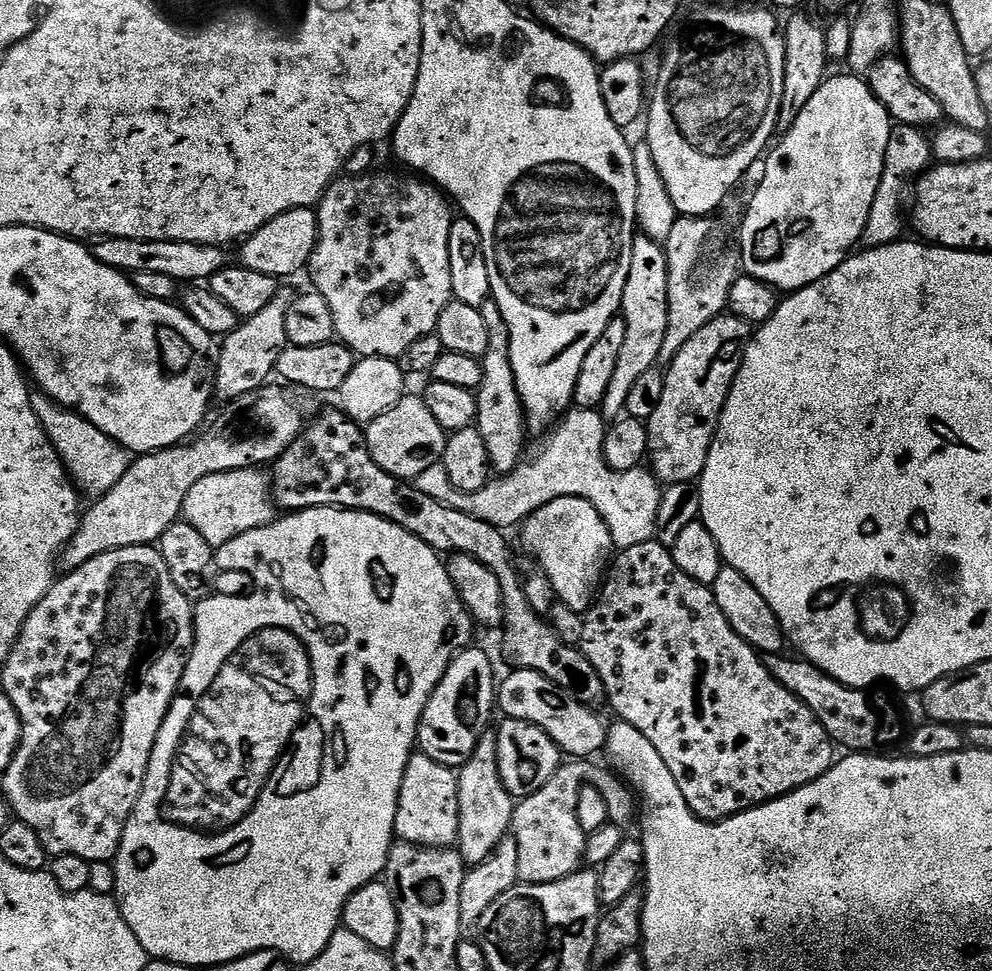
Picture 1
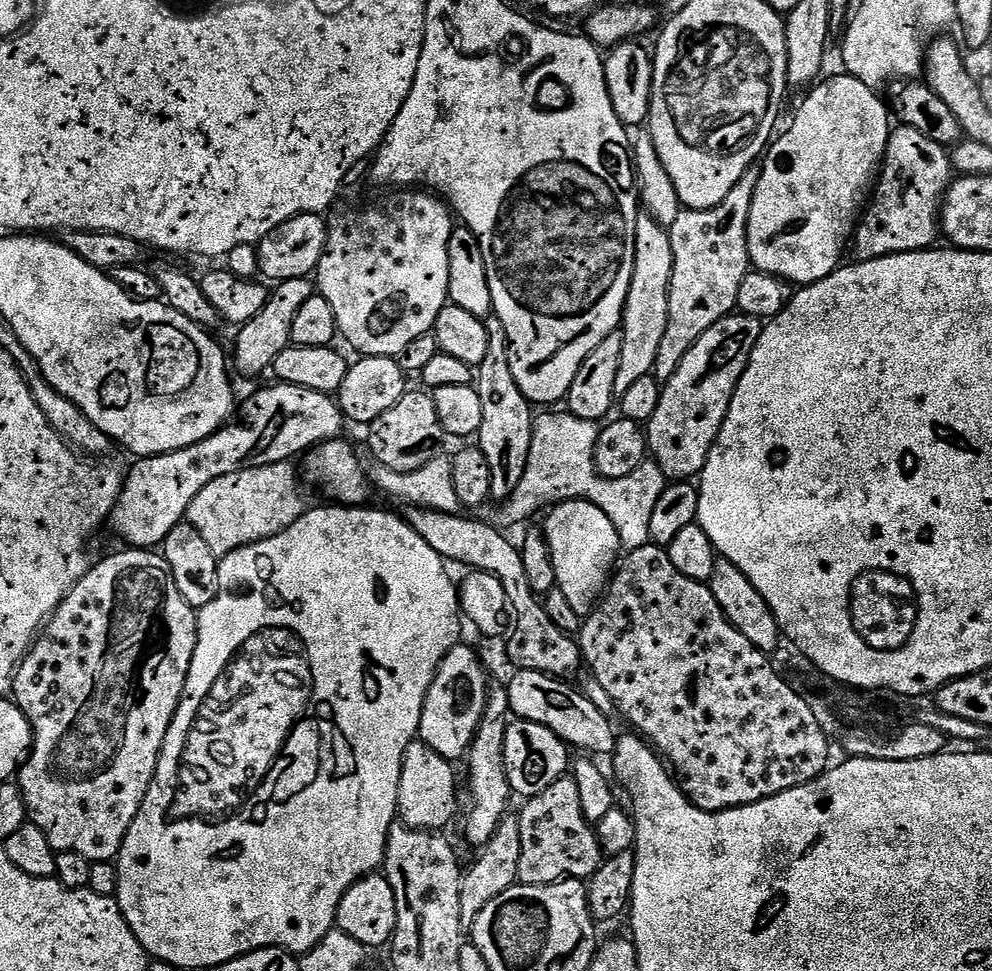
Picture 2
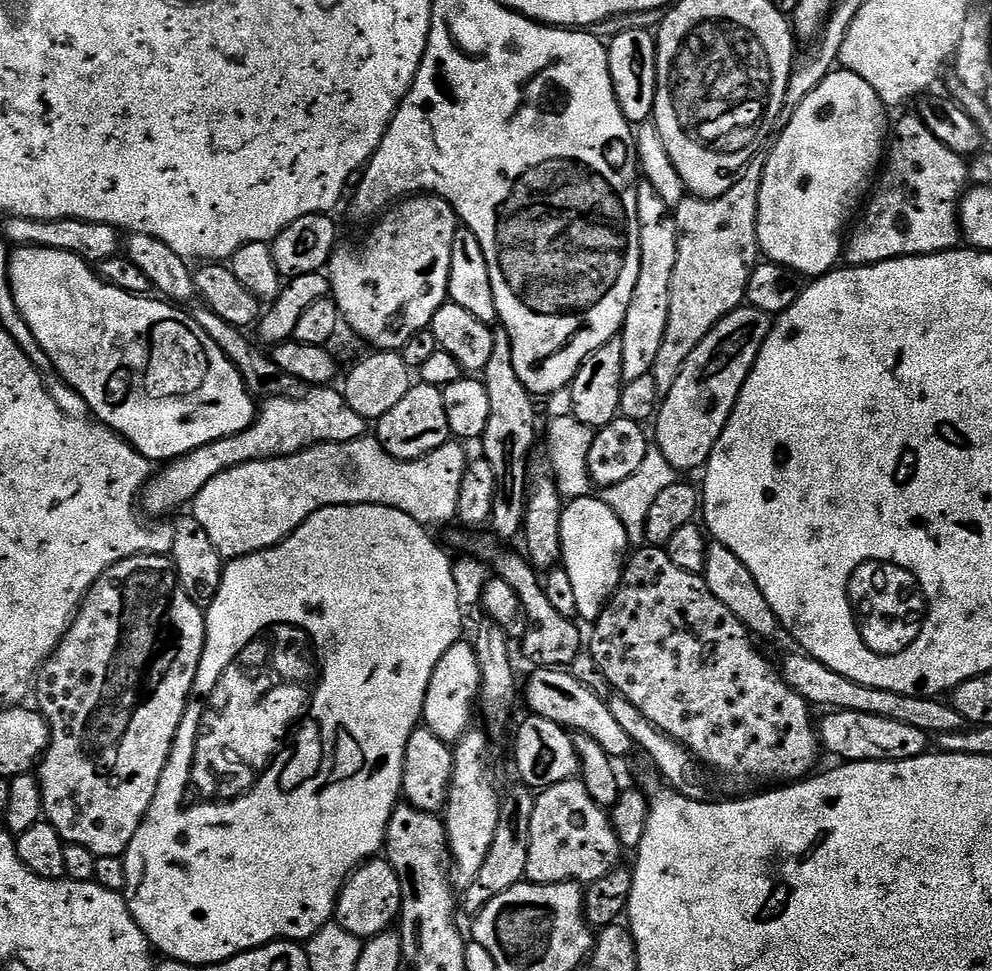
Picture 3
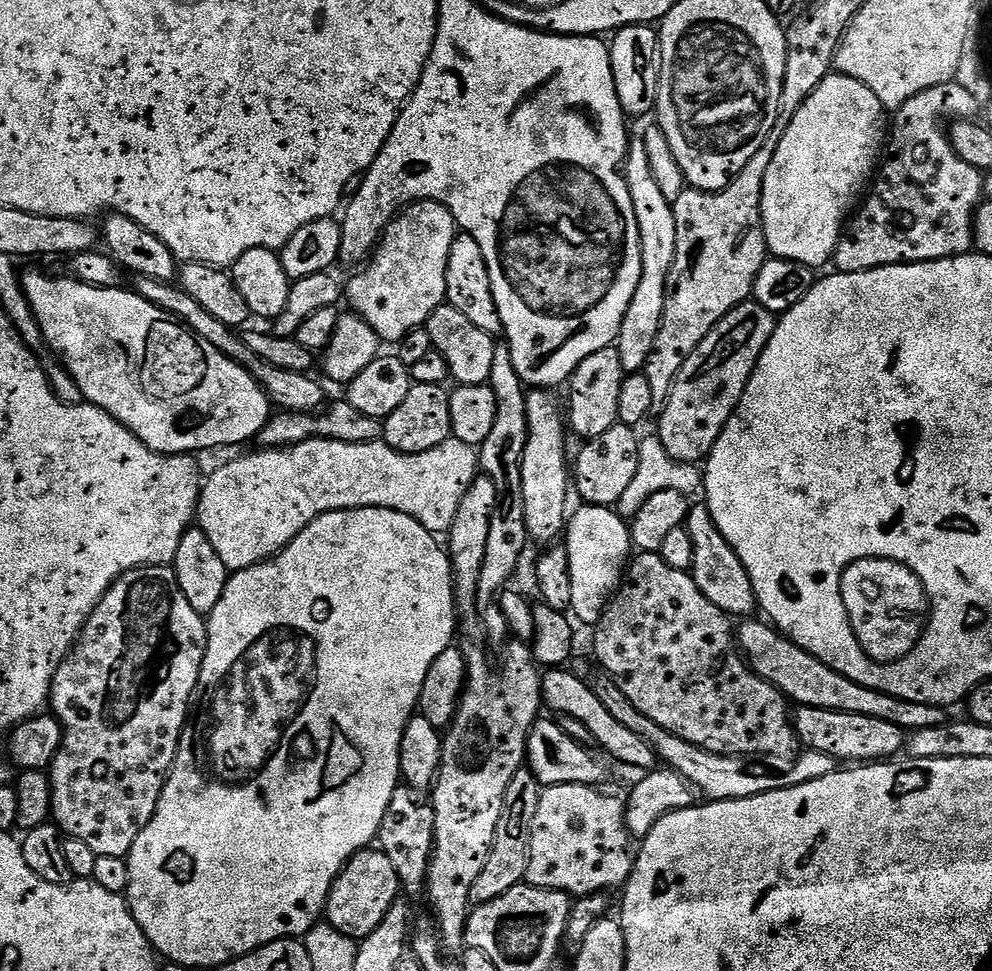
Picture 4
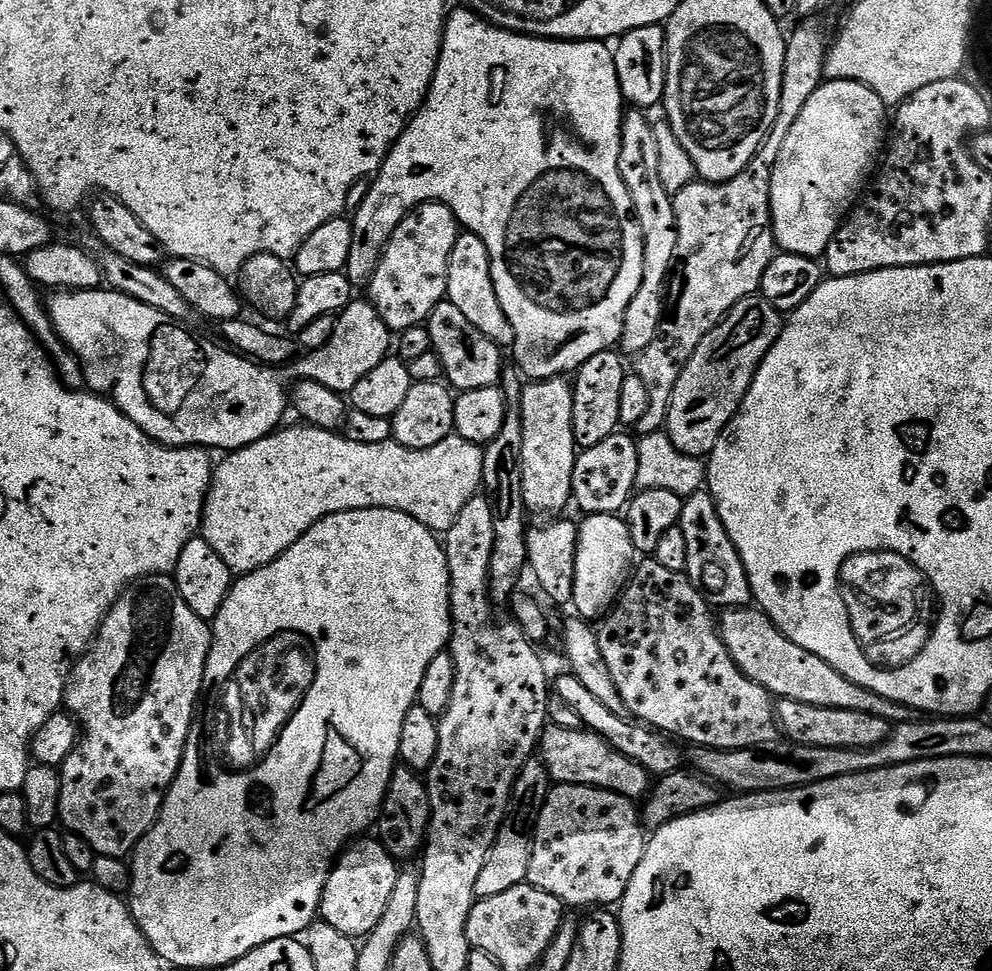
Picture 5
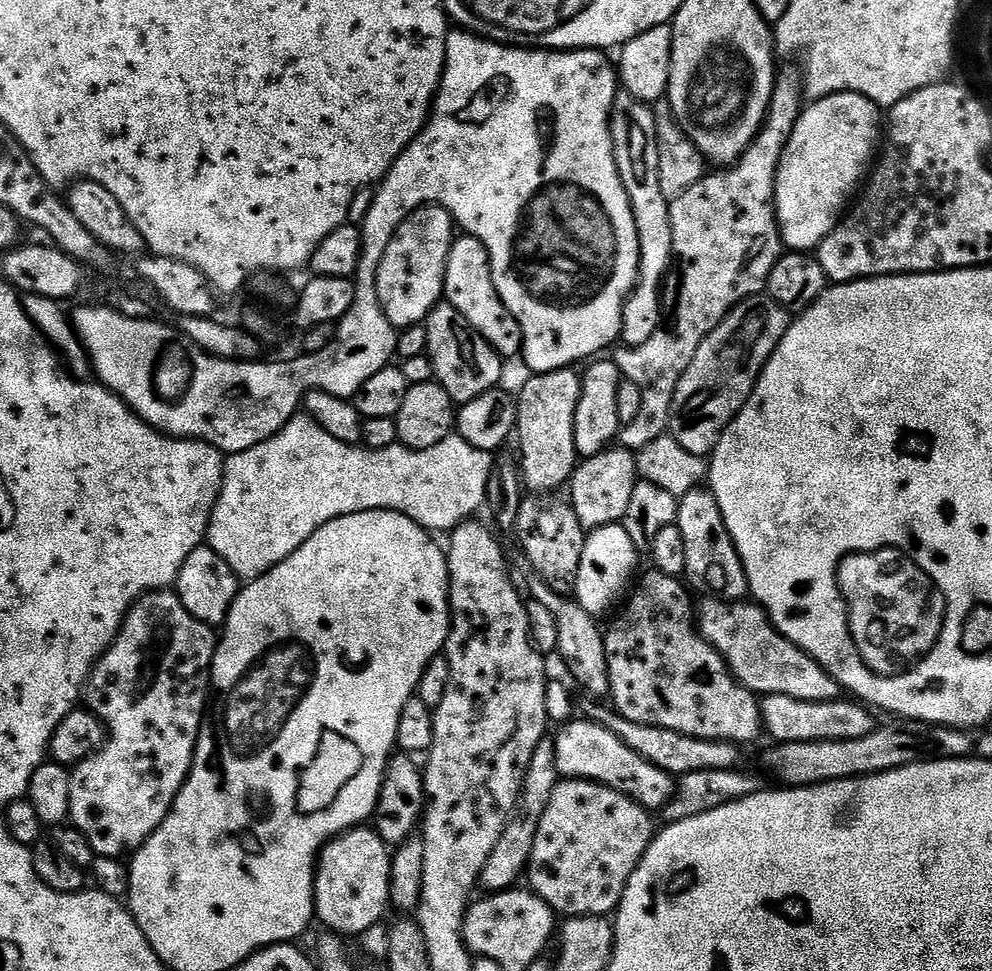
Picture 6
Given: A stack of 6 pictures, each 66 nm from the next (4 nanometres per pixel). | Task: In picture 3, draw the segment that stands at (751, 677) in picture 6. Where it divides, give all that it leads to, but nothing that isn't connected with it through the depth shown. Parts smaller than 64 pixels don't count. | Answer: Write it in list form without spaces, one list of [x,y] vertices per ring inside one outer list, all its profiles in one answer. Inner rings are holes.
[[[799,654],[792,656],[782,667],[785,684],[794,689],[809,705],[821,704],[824,710],[842,712],[861,712],[862,714],[878,714],[882,718],[894,718],[894,722],[906,722],[918,730],[929,734],[965,731],[966,721],[951,703],[930,696],[911,696],[910,694],[894,694],[894,690],[878,690],[874,686],[862,686],[834,670],[830,670],[822,662],[812,656]]]

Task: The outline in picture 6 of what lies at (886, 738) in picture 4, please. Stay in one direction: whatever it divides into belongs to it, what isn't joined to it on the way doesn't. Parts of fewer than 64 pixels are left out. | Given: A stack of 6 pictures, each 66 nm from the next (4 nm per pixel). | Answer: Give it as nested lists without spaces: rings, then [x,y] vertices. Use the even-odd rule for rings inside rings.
[[[774,694],[773,696],[764,696],[760,700],[763,731],[769,732],[774,738],[773,741],[782,744],[866,738],[866,734],[870,734],[878,726],[878,720],[875,720],[871,714],[873,715],[863,703],[852,698],[812,702],[790,698],[786,694]]]

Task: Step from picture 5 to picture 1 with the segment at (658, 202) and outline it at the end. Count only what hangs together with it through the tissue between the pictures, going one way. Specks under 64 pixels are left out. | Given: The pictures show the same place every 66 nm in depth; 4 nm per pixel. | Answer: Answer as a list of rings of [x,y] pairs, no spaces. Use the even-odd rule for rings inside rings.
[[[643,234],[637,235],[630,254],[630,274],[626,274],[626,286],[620,303],[622,319],[626,322],[626,343],[618,353],[618,366],[602,405],[605,421],[611,422],[624,412],[626,398],[634,387],[634,382],[646,370],[657,367],[662,350],[662,342],[666,339],[668,325],[668,263],[663,243],[652,240]]]

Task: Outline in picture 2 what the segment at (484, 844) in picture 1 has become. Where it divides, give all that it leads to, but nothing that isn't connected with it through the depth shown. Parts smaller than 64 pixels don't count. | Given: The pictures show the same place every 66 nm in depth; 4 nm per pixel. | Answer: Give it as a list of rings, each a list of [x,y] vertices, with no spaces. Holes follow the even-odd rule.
[[[493,683],[488,689],[486,706],[482,714],[482,722],[468,747],[466,765],[468,764],[468,788],[472,791],[472,809],[468,812],[466,832],[468,840],[475,846],[482,846],[494,838],[494,830],[498,830],[498,822],[509,815],[508,803],[514,800],[510,782],[506,778],[506,730],[510,723],[512,711],[508,689],[503,683]]]

